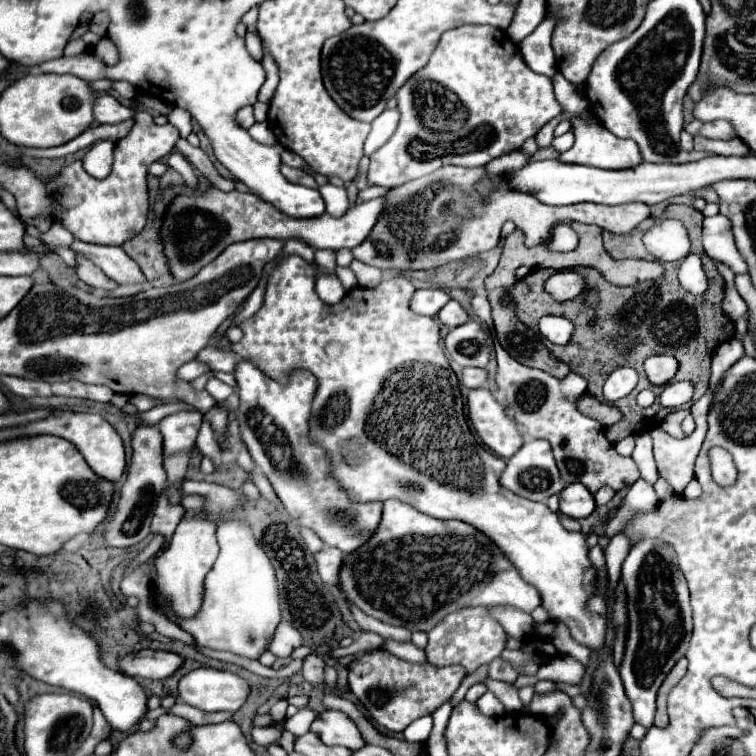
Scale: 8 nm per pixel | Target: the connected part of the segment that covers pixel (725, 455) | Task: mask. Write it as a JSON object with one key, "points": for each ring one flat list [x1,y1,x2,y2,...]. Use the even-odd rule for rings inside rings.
{"points":[[714,447,709,451,712,477,723,487,731,486,737,478,737,469,732,456,723,448]]}

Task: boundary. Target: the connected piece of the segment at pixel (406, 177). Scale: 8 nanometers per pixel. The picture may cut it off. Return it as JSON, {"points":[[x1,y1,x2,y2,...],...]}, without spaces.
{"points":[[458,26,442,34,428,64,416,72,396,94,400,122,392,138,370,156,368,184,386,190,402,186,414,178,426,176,440,166,486,166,490,160,520,148,526,138,534,136,542,124,560,114,560,104,554,98,552,80,532,72,522,60,520,48,510,36,494,26]]}

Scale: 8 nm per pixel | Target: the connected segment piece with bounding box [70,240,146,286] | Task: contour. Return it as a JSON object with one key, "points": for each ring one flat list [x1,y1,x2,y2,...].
{"points":[[74,240,70,246,74,252,90,258,108,278,122,284,142,284,146,276,142,274,140,266,118,246,98,246]]}

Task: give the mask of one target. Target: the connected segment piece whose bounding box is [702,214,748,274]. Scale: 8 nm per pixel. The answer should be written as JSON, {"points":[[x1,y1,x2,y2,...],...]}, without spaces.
{"points":[[712,216,704,218,704,232,702,232,704,252,714,262,726,264,734,274,748,272,746,262,742,260,740,252,736,250,734,236,730,230,730,220,726,216]]}

